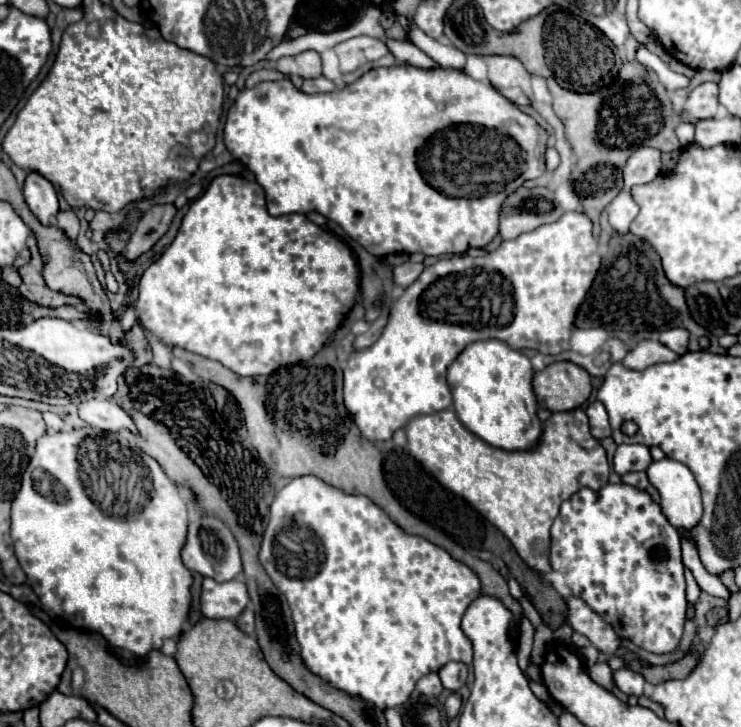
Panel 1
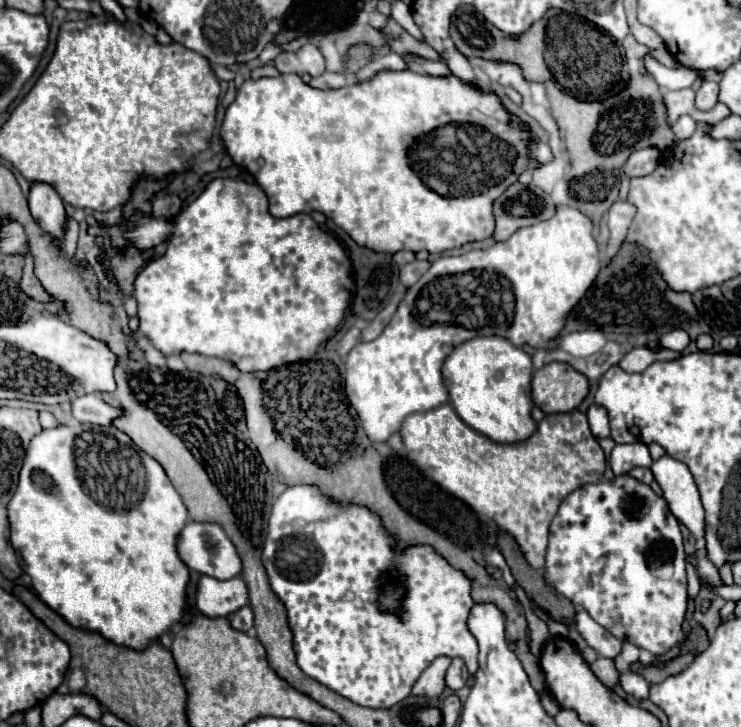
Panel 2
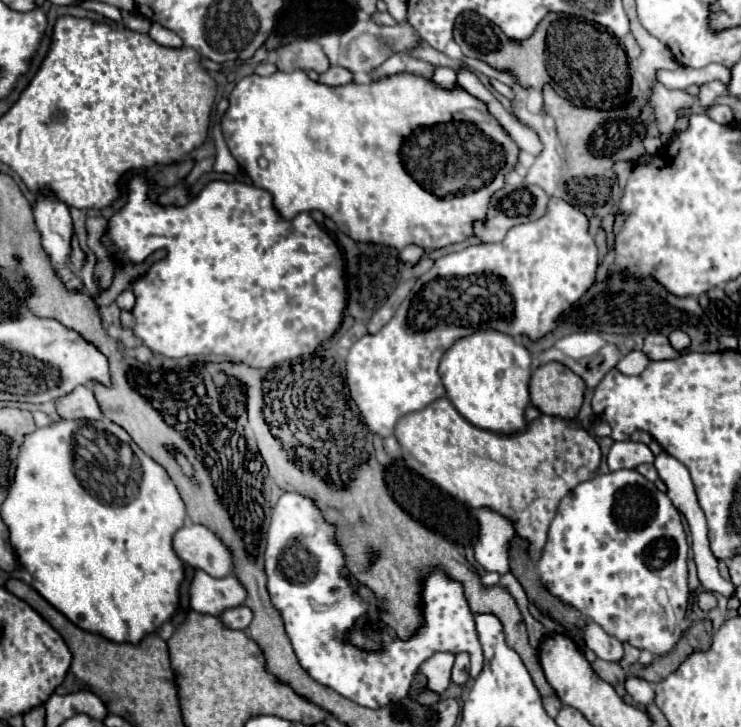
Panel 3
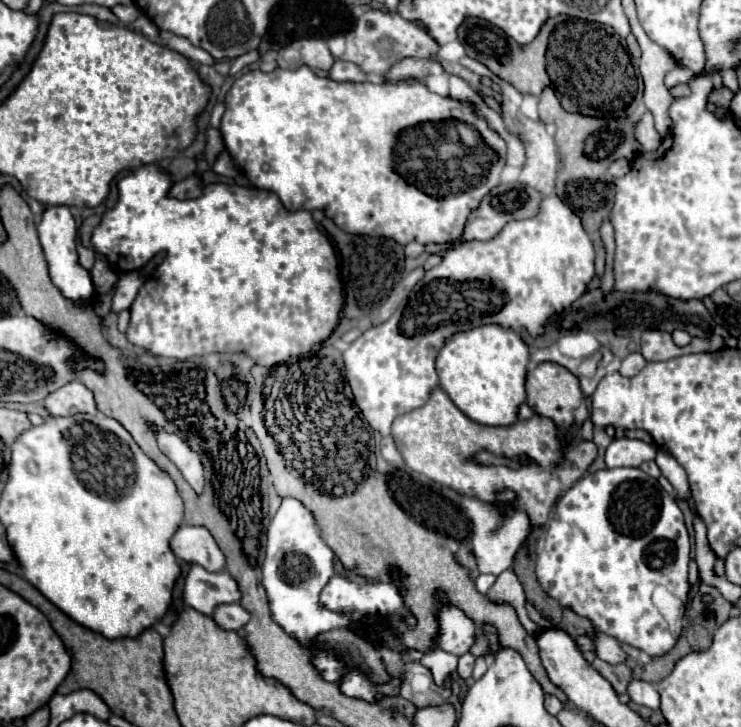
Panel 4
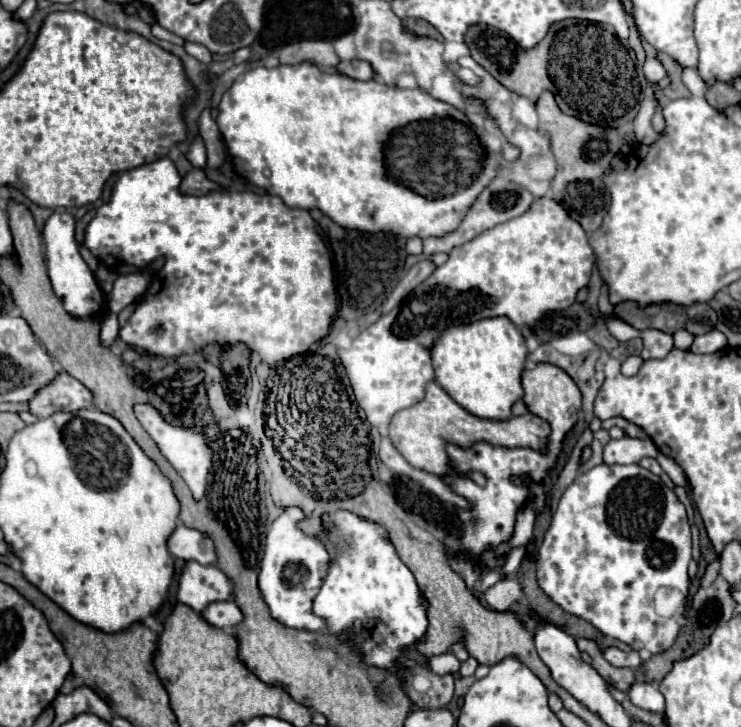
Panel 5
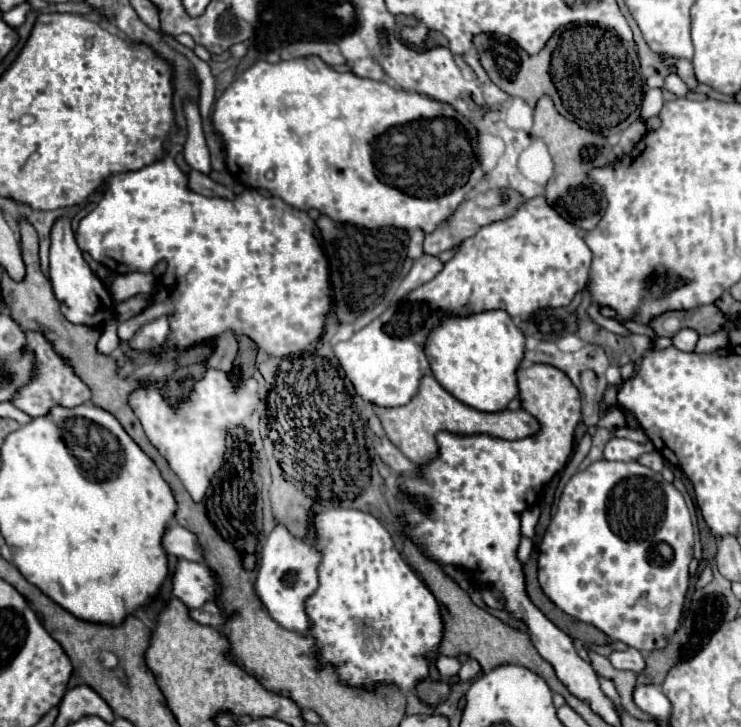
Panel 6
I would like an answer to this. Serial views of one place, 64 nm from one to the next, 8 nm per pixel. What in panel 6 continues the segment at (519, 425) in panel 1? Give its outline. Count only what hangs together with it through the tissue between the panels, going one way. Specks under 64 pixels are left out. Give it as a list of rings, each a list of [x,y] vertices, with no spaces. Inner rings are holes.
[[[504,310],[478,312],[476,316],[446,316],[424,344],[434,378],[460,402],[482,410],[500,412],[518,396],[516,370],[524,358],[524,334]]]

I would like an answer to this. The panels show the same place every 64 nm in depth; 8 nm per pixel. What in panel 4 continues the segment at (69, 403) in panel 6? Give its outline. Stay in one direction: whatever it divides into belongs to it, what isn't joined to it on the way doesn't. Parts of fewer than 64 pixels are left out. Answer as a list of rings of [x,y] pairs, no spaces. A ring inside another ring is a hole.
[[[70,380],[68,384],[64,384],[64,388],[50,392],[44,398],[42,406],[52,416],[72,416],[72,414],[80,414],[80,412],[96,414],[98,412],[92,392],[88,392],[88,388],[78,380]]]

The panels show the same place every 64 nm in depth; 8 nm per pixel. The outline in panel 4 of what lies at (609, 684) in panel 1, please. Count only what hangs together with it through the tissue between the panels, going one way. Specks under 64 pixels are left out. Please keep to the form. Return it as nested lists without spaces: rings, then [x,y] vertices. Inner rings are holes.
[[[596,658],[596,660],[592,662],[592,666],[614,686],[614,690],[616,690],[618,694],[626,692],[626,686],[628,686],[628,682],[632,680],[632,670],[628,668],[628,664],[612,666],[612,664]]]

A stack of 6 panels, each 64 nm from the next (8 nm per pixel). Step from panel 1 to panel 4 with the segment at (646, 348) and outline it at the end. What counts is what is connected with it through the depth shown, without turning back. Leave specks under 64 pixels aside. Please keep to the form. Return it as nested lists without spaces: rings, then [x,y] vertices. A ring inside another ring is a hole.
[[[628,354],[624,360],[622,360],[622,368],[620,368],[620,374],[622,376],[636,376],[642,368],[644,368],[646,360],[642,358],[642,354]]]

